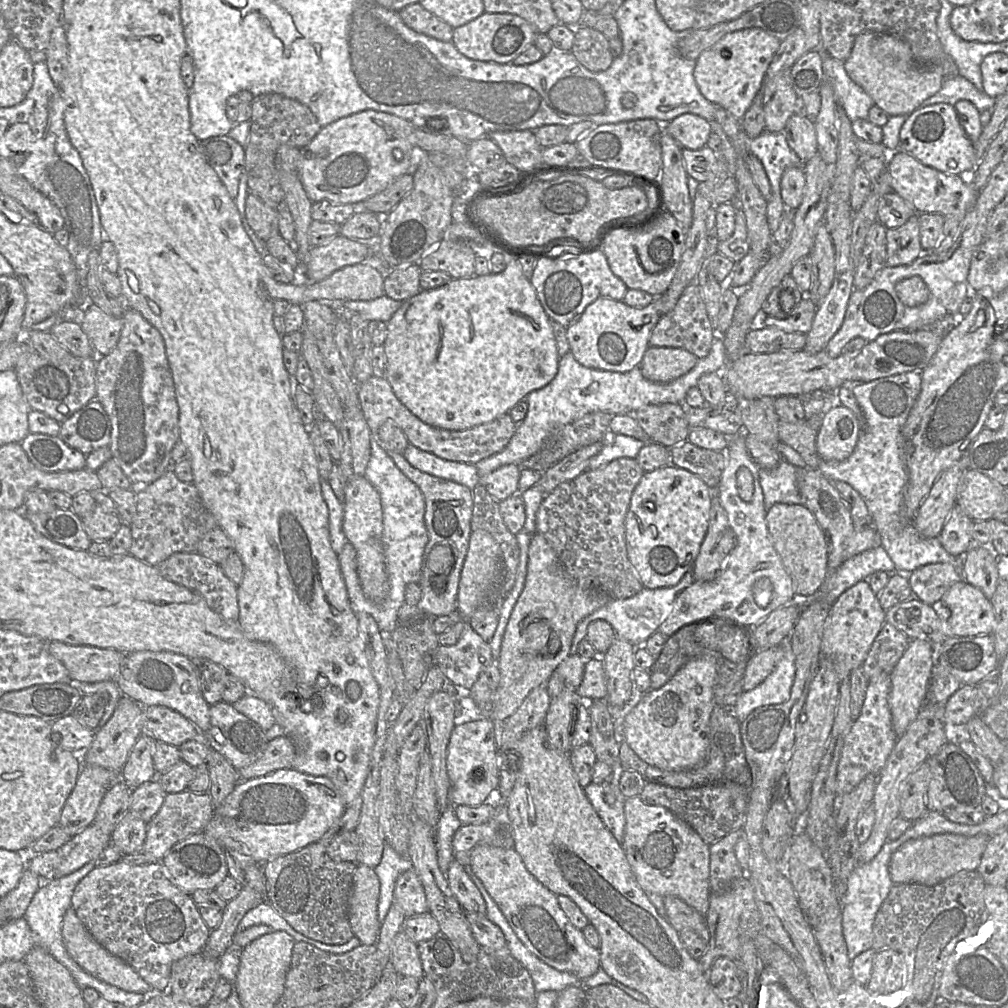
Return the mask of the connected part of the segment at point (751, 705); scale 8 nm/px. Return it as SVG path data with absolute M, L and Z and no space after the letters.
M791 634L778 646L782 649L783 656L775 669L756 688L743 691L738 696L734 711L739 722L760 707L778 705L789 699L796 672Z

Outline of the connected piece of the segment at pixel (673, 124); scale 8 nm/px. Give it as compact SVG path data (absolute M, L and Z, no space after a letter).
M692 113L682 114L663 125L682 148L689 150L699 150L705 147L712 133L710 122Z

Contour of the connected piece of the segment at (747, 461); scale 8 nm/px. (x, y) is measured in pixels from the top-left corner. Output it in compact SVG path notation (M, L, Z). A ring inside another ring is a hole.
M744 433L729 438L725 455L727 464L717 487L717 495L735 534L736 544L722 561L713 580L694 580L678 595L670 614L657 630L668 637L681 627L702 620L715 620L736 628L754 627L772 611L792 603L796 597L792 578L774 547L767 527L759 466L747 449ZM742 467L748 468L754 479L754 494L749 502L740 498L737 489L737 475Z

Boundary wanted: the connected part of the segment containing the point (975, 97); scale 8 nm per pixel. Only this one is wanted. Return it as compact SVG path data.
M958 75L953 78L945 78L942 88L926 99L919 108L937 103L955 105L960 100L972 102L982 113L985 110L993 110L997 99L978 90L974 84Z

